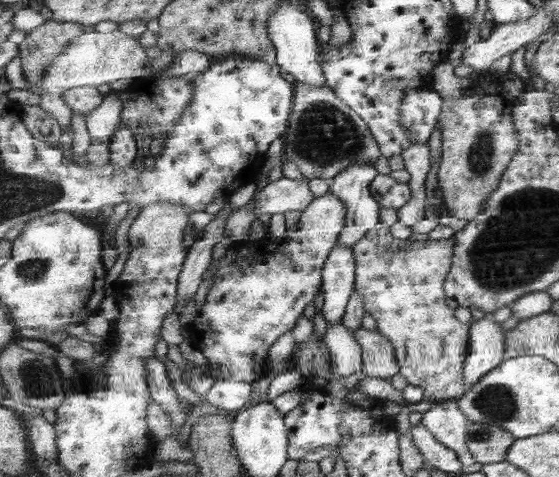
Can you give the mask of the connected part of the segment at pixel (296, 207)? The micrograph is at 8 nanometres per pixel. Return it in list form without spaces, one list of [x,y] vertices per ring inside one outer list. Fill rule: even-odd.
[[[283,177],[277,182],[271,182],[253,198],[256,201],[256,214],[259,217],[262,213],[275,215],[288,211],[305,211],[316,198],[309,181],[309,178],[295,181]]]

